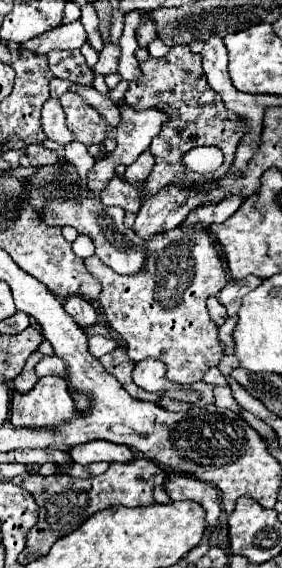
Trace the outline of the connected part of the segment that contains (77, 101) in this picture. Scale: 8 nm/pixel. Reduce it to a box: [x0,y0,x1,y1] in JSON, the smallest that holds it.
[60,97,108,145]

